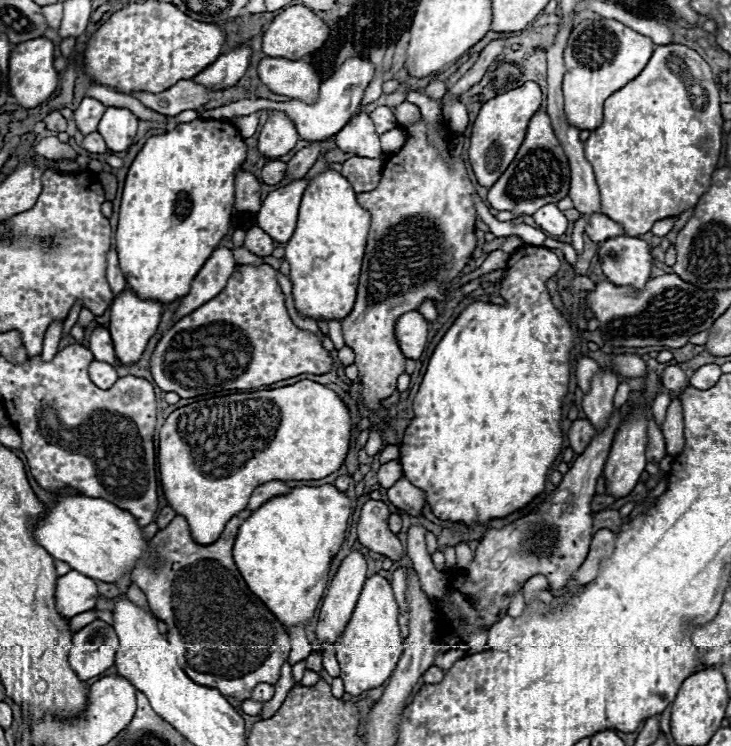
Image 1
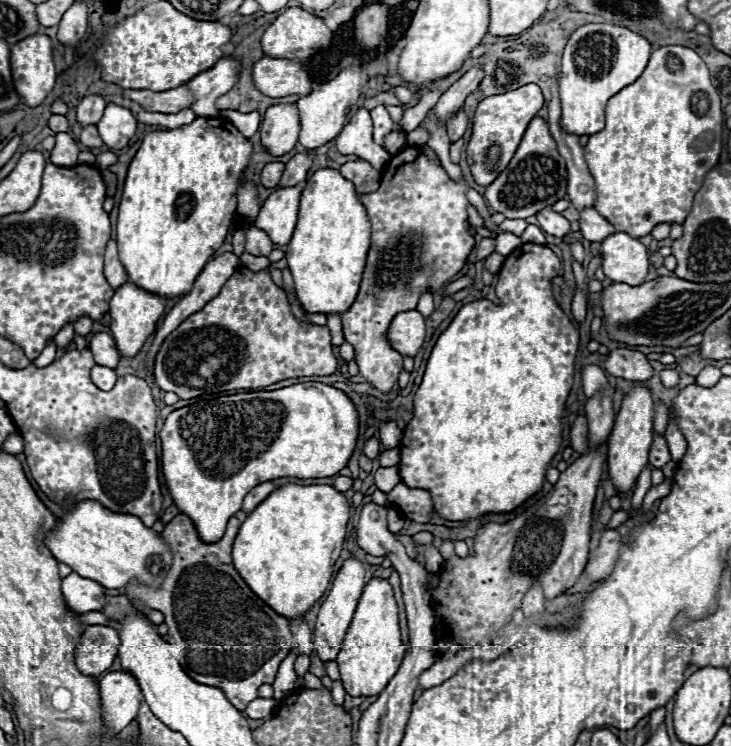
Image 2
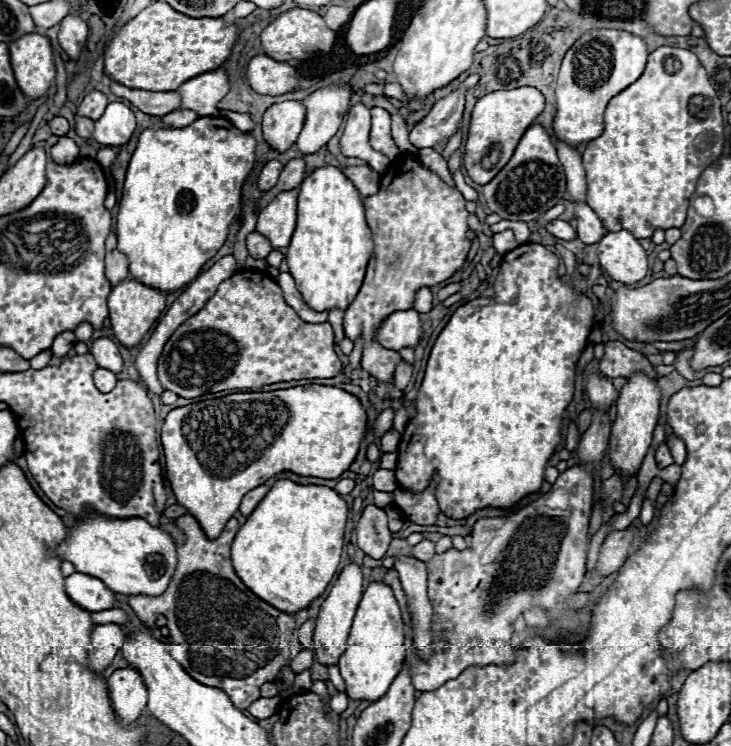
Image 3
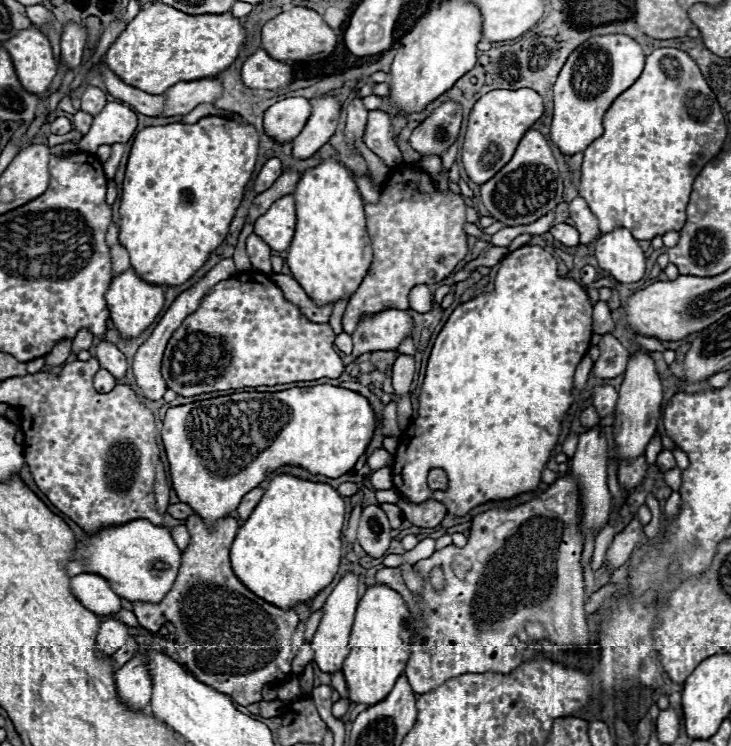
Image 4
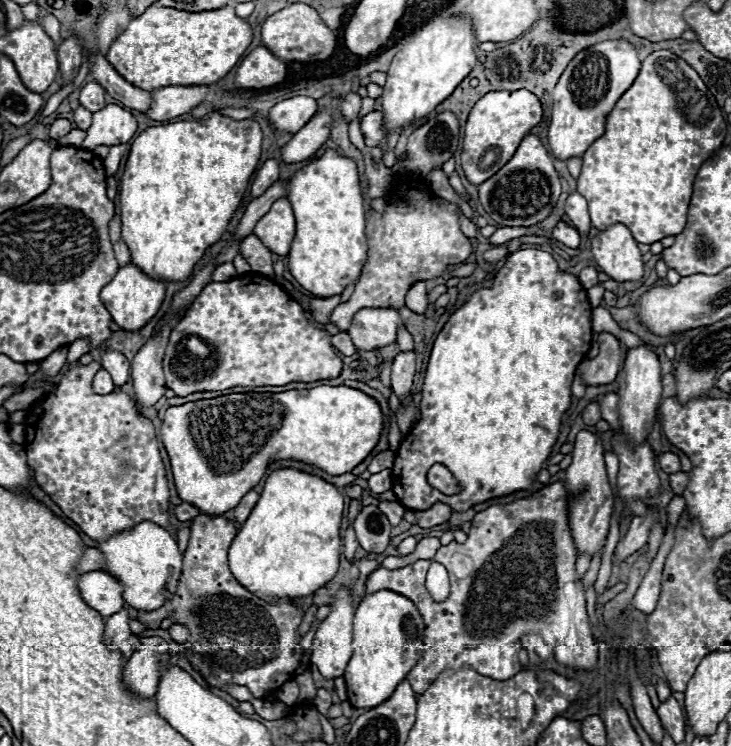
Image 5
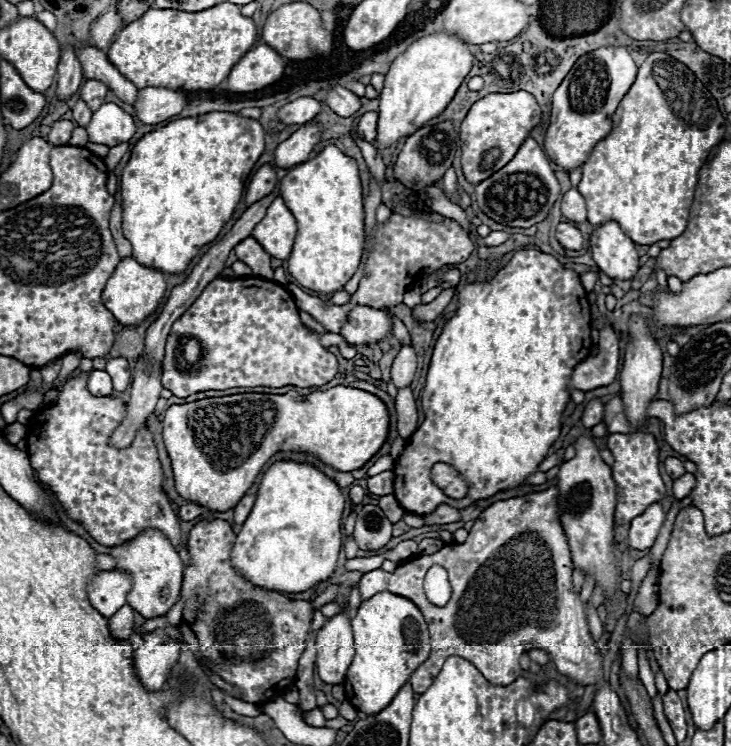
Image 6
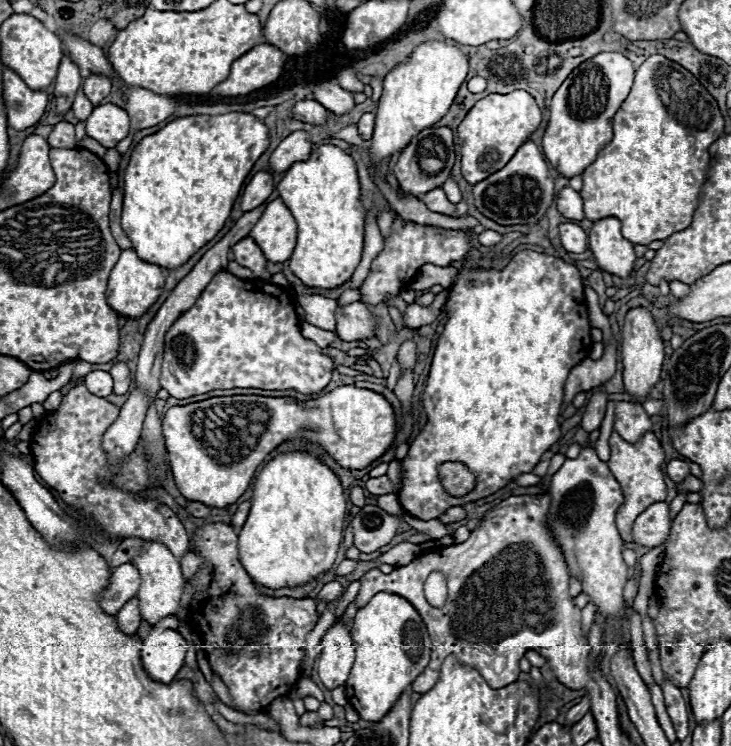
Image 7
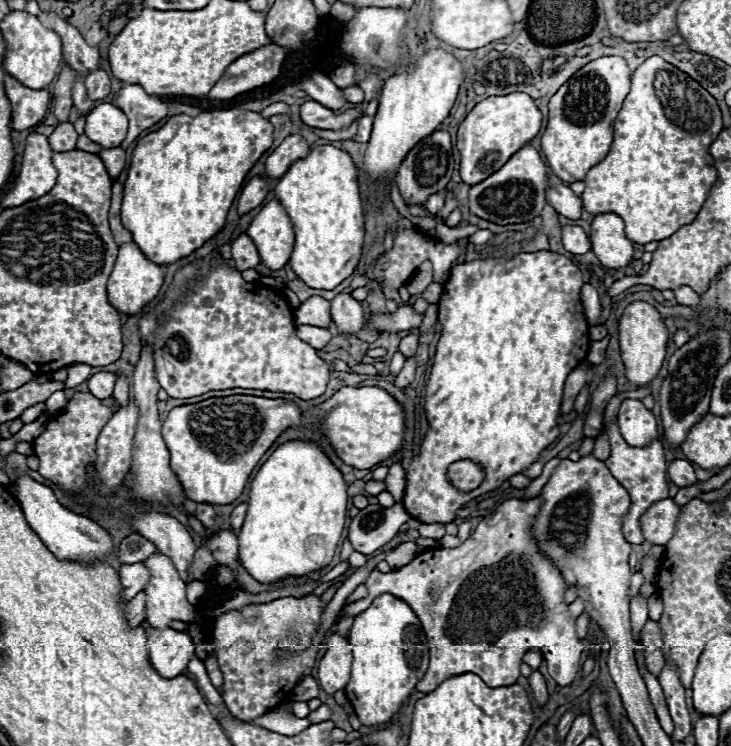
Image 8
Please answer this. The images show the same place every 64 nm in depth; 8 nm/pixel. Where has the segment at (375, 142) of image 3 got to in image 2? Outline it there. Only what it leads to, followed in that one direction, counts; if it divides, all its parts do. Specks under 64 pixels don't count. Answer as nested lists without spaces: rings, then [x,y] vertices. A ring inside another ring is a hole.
[[[376,106],[370,112],[370,116],[374,120],[374,140],[378,144],[382,144],[384,142],[384,136],[394,130],[394,122],[392,122],[392,118],[390,118],[390,114],[388,114],[388,110],[384,106]]]

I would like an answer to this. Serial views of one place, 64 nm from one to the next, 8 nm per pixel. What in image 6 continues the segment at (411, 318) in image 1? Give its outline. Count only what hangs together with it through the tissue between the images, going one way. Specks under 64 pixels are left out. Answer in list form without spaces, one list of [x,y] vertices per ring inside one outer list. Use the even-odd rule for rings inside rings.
[[[356,306],[348,314],[348,322],[342,328],[342,336],[350,344],[378,344],[392,332],[392,314],[370,306]]]

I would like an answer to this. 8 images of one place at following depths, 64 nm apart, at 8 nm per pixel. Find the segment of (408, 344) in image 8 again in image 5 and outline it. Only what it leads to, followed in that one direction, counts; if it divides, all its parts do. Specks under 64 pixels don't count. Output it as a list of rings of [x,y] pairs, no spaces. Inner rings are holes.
[[[400,352],[392,362],[392,391],[402,405],[406,405],[406,396],[411,393],[414,378],[414,352]]]

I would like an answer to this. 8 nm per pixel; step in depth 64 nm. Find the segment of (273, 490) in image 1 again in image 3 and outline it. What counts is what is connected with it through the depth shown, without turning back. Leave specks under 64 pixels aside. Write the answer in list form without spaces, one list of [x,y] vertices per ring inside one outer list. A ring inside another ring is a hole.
[[[260,484],[258,488],[254,488],[254,490],[250,490],[244,498],[242,498],[242,504],[240,504],[240,512],[244,514],[244,516],[250,516],[252,514],[252,510],[260,504],[260,500],[266,496],[266,492],[268,492],[270,488],[266,486],[266,484]]]

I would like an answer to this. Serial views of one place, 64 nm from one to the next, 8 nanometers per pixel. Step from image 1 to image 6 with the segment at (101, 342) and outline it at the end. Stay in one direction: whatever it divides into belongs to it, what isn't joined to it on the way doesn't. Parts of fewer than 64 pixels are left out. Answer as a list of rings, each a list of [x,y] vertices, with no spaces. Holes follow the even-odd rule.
[[[108,358],[106,372],[112,376],[114,390],[118,390],[118,392],[126,390],[126,386],[130,384],[130,378],[132,378],[132,372],[130,372],[126,358]]]

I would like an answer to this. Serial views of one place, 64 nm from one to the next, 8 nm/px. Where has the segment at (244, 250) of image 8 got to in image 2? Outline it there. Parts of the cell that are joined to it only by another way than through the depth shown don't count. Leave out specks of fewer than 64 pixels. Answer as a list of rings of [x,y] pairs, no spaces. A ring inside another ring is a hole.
[[[252,226],[246,232],[246,252],[254,254],[254,256],[268,256],[272,250],[274,250],[274,244],[264,230]]]

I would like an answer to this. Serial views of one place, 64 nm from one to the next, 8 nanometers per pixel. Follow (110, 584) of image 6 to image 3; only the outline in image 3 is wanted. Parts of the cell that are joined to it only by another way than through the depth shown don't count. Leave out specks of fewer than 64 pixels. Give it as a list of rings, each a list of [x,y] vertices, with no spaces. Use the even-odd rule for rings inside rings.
[[[74,572],[64,580],[64,590],[68,598],[88,612],[110,610],[114,604],[114,594],[104,586],[102,580]]]

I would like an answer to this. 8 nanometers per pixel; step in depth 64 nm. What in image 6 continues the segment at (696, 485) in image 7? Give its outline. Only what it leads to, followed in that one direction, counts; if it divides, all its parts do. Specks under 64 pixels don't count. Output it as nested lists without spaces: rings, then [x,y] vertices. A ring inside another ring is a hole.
[[[685,473],[680,478],[673,481],[673,494],[677,500],[681,500],[688,496],[692,488],[694,488],[696,480],[691,473]]]

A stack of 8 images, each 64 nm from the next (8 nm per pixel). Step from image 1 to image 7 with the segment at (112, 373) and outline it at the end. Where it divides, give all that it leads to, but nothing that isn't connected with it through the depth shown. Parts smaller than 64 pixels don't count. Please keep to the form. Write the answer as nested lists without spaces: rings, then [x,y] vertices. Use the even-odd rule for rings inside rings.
[[[94,370],[90,372],[86,378],[86,388],[94,394],[94,396],[100,396],[100,398],[106,398],[112,394],[112,376],[108,372],[102,372],[102,370]]]

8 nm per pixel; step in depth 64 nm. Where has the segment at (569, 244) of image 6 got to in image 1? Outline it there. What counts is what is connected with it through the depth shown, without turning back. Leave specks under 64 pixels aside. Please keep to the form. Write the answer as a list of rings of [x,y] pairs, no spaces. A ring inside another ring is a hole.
[[[546,204],[546,206],[542,206],[540,210],[536,210],[536,212],[532,214],[532,218],[534,218],[534,222],[536,222],[542,230],[546,230],[546,232],[552,234],[552,236],[562,236],[562,234],[566,232],[566,226],[568,226],[566,216],[562,214],[562,210],[556,208],[556,204]]]

